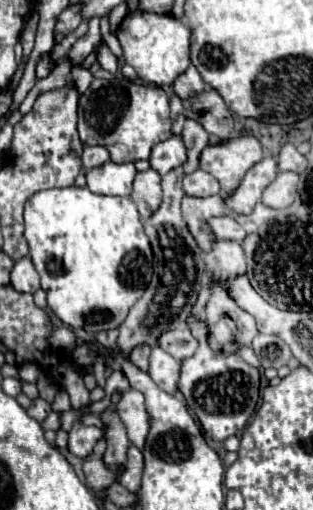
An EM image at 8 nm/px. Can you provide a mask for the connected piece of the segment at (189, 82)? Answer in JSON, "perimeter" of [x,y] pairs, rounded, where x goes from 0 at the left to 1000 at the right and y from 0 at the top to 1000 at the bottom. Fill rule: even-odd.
{"perimeter":[[[617,125],[578,141],[578,149],[565,149],[565,157],[553,161],[553,176],[572,192],[597,196],[604,188],[629,188],[629,180],[649,180],[661,169],[649,161],[649,153],[636,149],[629,133],[617,133]]]}

